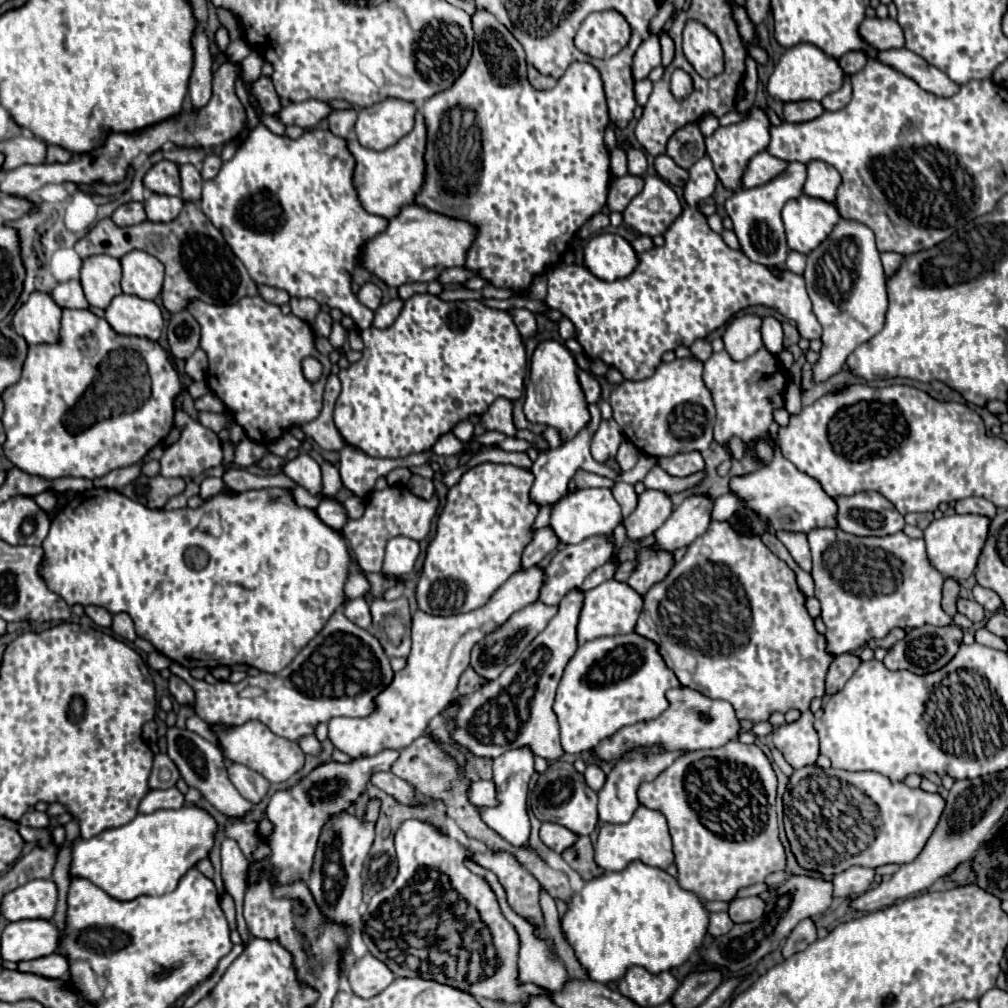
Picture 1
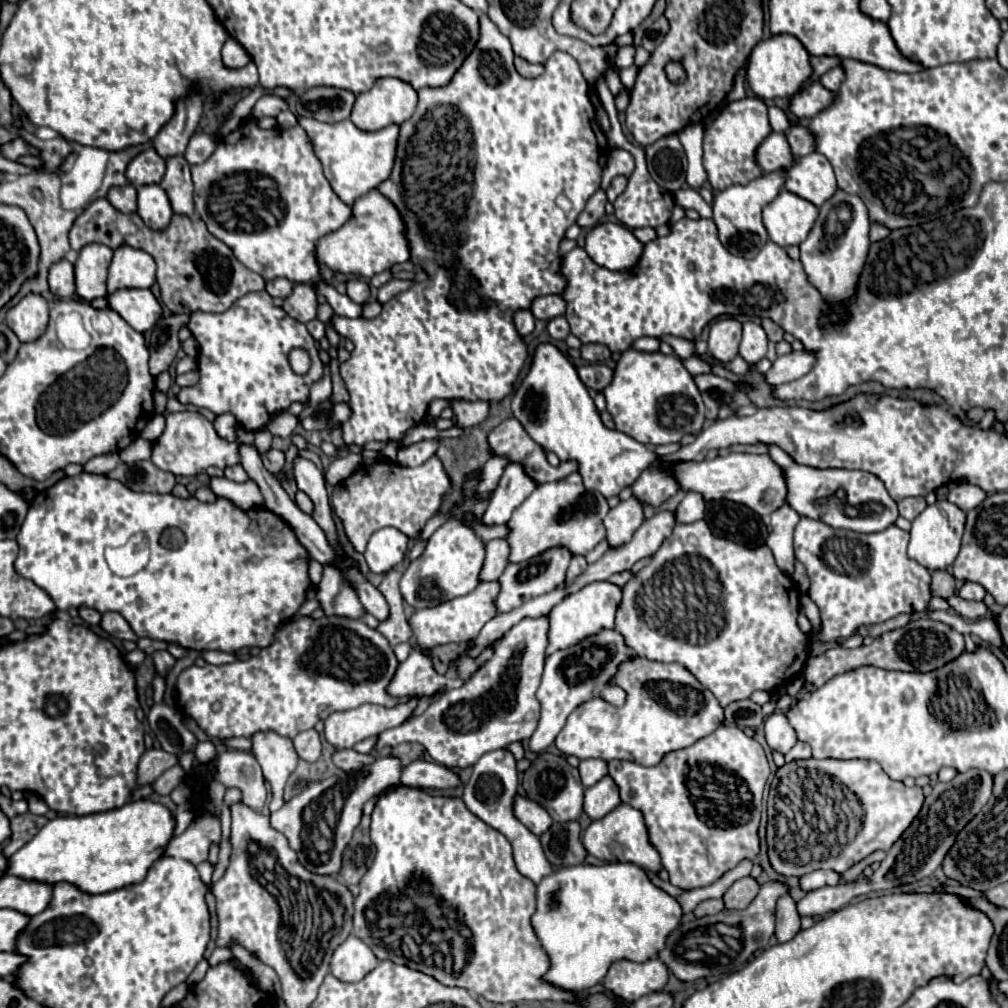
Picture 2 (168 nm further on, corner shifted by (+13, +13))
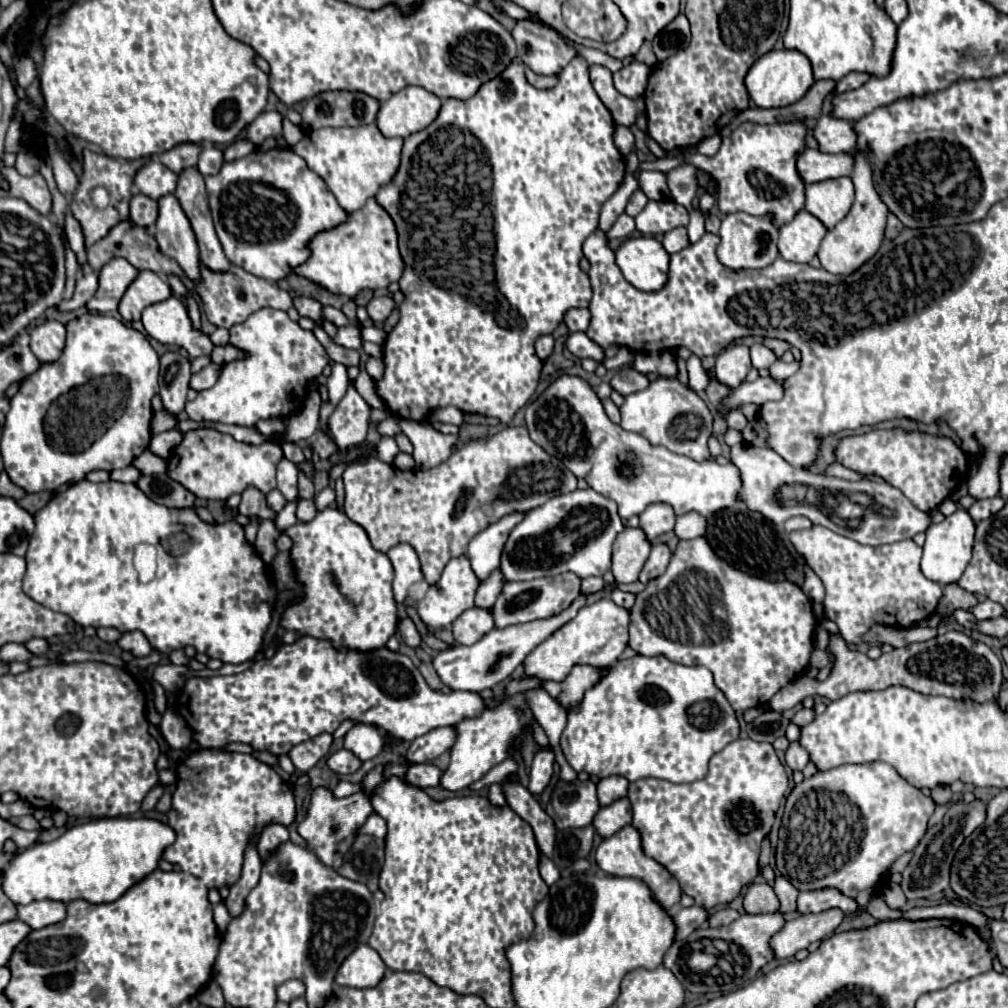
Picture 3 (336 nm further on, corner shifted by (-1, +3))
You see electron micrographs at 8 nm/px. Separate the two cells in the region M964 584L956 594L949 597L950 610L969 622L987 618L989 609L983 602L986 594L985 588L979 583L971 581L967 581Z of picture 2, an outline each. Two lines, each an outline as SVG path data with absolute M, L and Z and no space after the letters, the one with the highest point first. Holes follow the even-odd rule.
M967 581L964 583L963 587L957 591L961 599L966 599L969 601L983 601L986 591L985 588L979 583L974 583Z
M958 593L949 597L948 604L951 607L951 611L956 612L956 614L969 622L987 618L989 613L989 609L983 601L969 601L961 599Z

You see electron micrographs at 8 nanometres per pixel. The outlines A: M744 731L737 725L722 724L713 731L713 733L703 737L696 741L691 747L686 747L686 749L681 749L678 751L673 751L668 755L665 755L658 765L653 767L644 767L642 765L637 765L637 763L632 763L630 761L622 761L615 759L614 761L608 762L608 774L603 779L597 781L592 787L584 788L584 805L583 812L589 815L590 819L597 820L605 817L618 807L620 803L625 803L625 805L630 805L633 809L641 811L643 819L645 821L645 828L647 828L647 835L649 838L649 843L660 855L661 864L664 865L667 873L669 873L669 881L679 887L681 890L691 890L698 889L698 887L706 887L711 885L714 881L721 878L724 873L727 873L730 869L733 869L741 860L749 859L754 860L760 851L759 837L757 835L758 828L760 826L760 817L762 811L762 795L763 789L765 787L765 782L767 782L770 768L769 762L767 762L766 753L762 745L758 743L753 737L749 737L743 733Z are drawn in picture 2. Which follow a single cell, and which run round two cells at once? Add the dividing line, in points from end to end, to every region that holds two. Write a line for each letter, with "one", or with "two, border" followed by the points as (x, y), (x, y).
A: two, border (608, 773), (617, 787), (621, 801)

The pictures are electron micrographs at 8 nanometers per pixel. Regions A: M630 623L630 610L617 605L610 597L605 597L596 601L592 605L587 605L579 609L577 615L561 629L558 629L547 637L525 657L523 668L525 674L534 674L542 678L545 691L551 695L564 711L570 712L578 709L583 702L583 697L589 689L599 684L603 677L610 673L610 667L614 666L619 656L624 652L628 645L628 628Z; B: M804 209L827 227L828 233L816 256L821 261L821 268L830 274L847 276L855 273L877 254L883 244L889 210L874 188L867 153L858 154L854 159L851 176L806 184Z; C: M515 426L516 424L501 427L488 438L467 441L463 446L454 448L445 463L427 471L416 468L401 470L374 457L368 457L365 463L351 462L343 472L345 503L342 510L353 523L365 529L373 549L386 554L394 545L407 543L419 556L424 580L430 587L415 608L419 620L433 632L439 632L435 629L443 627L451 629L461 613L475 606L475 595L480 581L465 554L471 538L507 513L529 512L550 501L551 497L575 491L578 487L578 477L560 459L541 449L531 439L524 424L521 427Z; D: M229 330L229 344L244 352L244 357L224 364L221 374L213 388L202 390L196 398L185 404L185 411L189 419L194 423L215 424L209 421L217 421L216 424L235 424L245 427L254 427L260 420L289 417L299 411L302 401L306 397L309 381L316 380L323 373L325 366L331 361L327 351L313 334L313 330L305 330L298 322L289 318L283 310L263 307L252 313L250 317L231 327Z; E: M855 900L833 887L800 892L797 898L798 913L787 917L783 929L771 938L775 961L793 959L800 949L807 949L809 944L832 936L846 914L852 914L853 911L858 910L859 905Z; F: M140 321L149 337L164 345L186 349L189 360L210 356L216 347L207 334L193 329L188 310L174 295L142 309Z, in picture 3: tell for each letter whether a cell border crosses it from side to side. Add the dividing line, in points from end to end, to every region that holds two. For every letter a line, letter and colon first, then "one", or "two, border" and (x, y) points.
A: two, border (609, 667), (576, 664), (561, 680), (549, 679), (543, 682)
B: two, border (850, 176), (849, 178), (853, 186), (851, 206), (828, 230)
C: two, border (464, 553), (453, 556), (444, 565), (437, 580), (430, 586)
D: one
E: two, border (798, 913), (818, 912), (826, 908), (838, 907), (845, 914)
F: one

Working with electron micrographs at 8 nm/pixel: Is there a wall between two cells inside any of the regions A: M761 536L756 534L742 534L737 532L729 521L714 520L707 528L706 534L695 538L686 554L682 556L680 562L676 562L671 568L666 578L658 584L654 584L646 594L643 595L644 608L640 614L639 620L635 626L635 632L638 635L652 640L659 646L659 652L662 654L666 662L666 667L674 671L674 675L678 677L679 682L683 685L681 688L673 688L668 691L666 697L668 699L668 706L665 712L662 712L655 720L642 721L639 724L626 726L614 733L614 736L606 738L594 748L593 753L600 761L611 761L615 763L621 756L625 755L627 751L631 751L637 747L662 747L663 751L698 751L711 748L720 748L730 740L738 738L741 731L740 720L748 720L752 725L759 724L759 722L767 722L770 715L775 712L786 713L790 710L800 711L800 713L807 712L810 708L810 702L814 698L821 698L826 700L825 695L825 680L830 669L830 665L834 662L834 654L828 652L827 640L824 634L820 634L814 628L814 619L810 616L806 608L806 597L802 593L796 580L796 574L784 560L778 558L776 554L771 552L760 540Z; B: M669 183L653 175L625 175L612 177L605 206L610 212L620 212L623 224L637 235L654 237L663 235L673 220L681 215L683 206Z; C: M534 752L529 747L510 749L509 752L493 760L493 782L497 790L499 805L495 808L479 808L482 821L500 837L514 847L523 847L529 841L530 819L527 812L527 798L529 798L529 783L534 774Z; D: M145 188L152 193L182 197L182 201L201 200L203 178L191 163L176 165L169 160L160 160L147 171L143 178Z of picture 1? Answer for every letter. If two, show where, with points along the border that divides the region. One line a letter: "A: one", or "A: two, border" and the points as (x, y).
A: two, border (683, 687), (696, 689), (713, 699), (724, 699), (731, 705), (739, 721)
B: two, border (645, 175), (642, 188), (625, 206), (622, 212)
C: one
D: two, border (179, 166), (178, 174), (181, 196)

